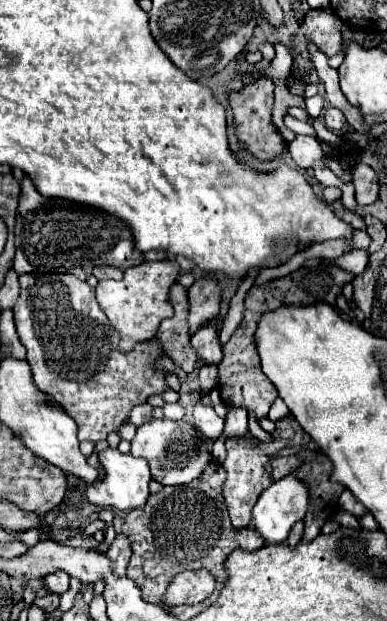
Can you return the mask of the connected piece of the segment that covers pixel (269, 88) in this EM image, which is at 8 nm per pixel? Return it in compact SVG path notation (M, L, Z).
M261 77L257 83L243 87L239 91L227 91L229 95L229 105L233 109L233 123L235 123L235 135L237 141L243 149L253 153L261 161L271 161L279 155L283 155L285 141L277 127L271 121L271 111L273 111L273 91L275 83L269 77Z

